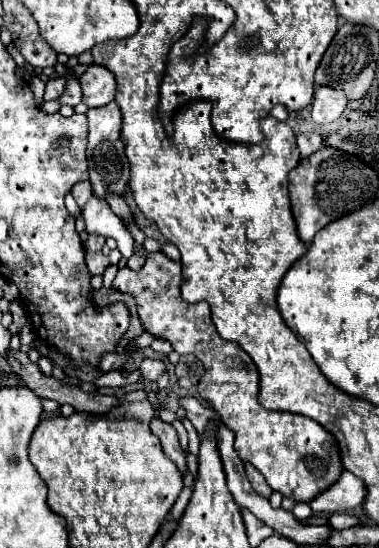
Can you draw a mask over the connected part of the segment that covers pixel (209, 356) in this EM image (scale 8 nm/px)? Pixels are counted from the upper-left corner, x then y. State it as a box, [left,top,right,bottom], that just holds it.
[113,251,343,503]

